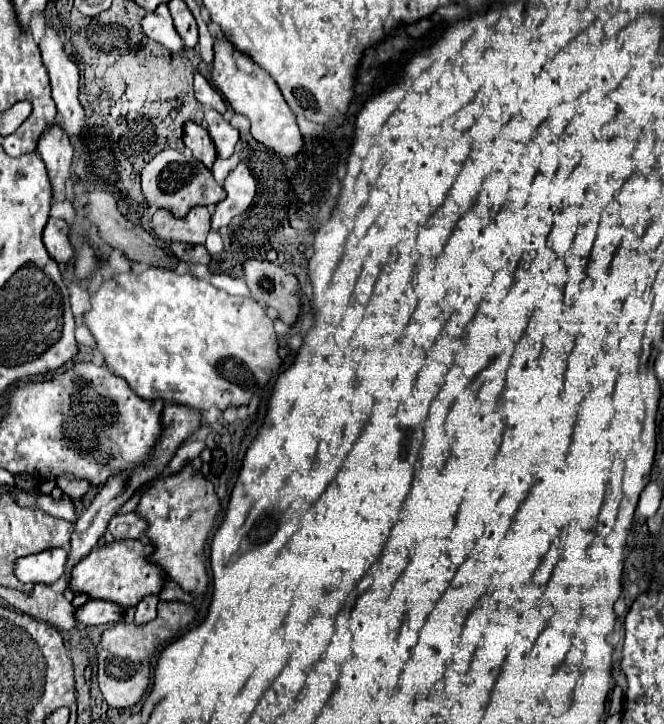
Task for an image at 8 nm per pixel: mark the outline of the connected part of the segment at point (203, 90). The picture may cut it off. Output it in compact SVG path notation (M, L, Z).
M195 73L195 97L205 107L211 107L219 113L225 113L225 101L217 93L217 89L201 73Z

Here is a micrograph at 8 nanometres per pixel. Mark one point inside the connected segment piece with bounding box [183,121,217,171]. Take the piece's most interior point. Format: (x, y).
(196, 137)

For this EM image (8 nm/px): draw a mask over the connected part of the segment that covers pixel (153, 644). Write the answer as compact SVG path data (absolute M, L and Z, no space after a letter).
M159 603L159 615L155 621L145 623L137 627L135 623L115 623L109 627L101 643L97 645L99 657L97 657L97 679L99 679L99 689L105 697L105 701L111 707L133 707L135 703L141 701L141 697L149 689L149 677L151 677L151 657L157 649L165 647L169 641L175 639L175 635L185 629L191 621L195 619L195 609L191 605L183 605L183 625L181 625L181 603Z

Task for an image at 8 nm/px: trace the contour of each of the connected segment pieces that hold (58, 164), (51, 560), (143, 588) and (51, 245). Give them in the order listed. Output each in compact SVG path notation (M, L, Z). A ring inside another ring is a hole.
M53 125L43 133L37 147L53 189L53 201L67 199L67 181L71 177L71 161L73 161L73 145L69 137L63 133L59 125Z
M63 547L47 549L35 555L19 557L15 561L13 573L21 583L51 585L65 573L65 561L67 561L67 551Z
M115 541L105 547L95 547L83 561L79 561L71 573L71 589L75 593L87 593L93 599L113 601L125 609L135 607L147 595L159 595L167 575L165 571L151 563L149 557L153 545L147 541Z
M49 219L43 231L43 243L49 251L49 255L57 263L67 263L73 257L73 247L67 237L67 223L63 219Z

